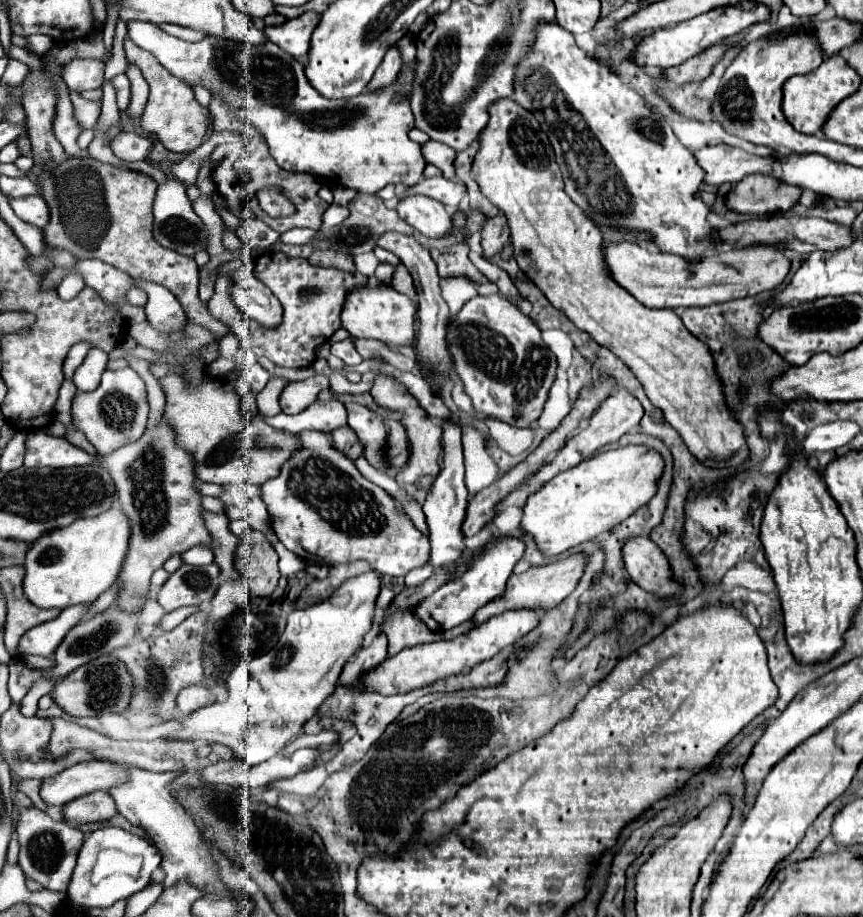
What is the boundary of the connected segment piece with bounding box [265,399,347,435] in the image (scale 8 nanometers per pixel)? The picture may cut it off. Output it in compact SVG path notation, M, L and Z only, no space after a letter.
M337 399L331 401L313 401L309 407L303 409L303 413L297 415L285 415L279 413L275 417L265 417L269 425L275 425L275 429L285 429L291 433L301 431L321 431L321 433L333 433L339 427L347 425L347 411L343 403Z

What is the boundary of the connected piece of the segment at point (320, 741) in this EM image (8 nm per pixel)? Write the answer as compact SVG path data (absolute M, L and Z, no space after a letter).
M323 729L319 735L303 735L291 741L285 747L285 753L293 753L293 749L301 749L301 747L331 747L331 745L337 745L339 741L341 741L341 735L337 731Z

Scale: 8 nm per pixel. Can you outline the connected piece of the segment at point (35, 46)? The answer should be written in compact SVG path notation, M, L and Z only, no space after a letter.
M31 35L31 37L27 37L27 47L33 53L43 55L43 53L47 53L53 47L53 39L51 37L45 37L45 35Z

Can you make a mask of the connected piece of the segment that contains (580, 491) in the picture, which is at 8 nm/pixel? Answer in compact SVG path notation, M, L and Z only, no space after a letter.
M625 445L591 455L579 465L555 475L537 493L529 495L521 527L537 541L547 557L559 555L583 541L595 539L647 505L657 493L663 469L665 459L647 445Z

